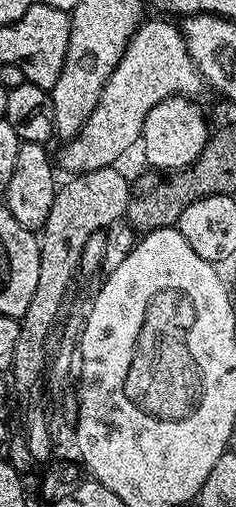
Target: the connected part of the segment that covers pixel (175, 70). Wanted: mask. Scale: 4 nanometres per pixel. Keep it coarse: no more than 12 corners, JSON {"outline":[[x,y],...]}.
{"outline":[[143,21],[92,116],[56,154],[67,175],[114,166],[148,112],[204,79],[170,22]]}

